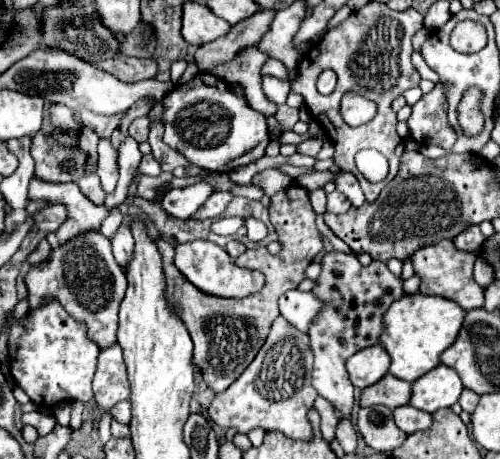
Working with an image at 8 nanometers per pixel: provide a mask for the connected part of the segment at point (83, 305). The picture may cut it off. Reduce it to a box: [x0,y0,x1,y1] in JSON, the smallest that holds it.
[26,233,126,349]

